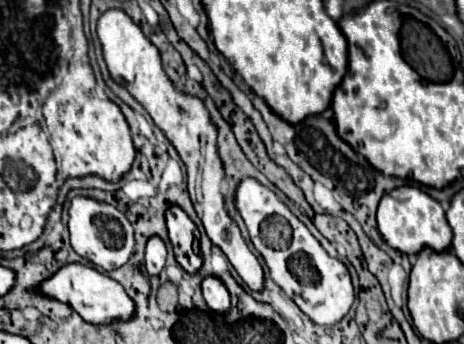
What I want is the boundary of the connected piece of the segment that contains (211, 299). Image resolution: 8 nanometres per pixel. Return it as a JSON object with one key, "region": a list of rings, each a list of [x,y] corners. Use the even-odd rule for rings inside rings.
{"region":[[[205,278],[203,284],[201,284],[201,290],[203,290],[203,298],[207,302],[207,306],[215,312],[215,314],[227,314],[229,308],[231,308],[231,302],[229,302],[229,292],[227,288],[223,286],[223,282],[219,278]]]}

